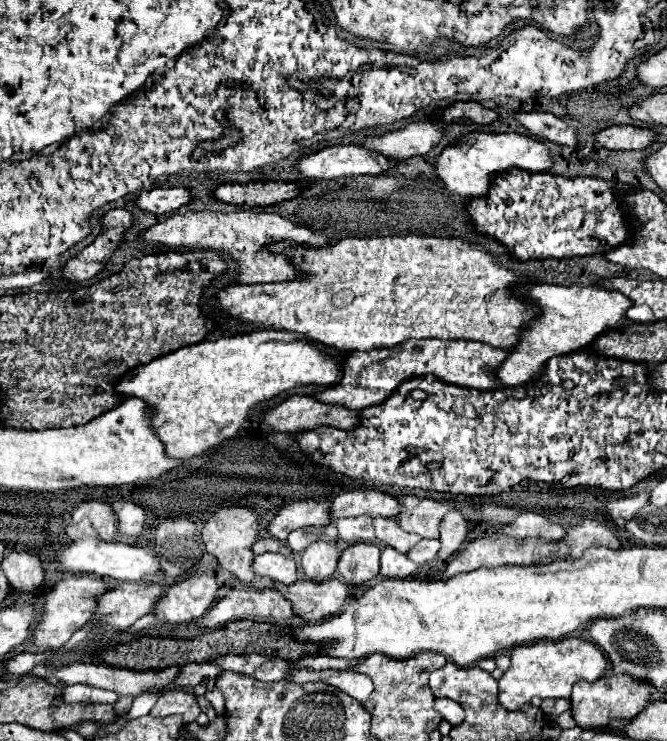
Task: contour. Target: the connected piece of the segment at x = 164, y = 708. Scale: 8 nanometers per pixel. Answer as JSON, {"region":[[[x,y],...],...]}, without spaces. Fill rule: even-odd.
{"region":[[[167,689],[159,697],[155,707],[151,709],[153,717],[167,717],[167,715],[175,715],[175,713],[183,715],[183,723],[195,721],[195,717],[201,713],[195,695],[189,691],[183,691],[183,689]]]}

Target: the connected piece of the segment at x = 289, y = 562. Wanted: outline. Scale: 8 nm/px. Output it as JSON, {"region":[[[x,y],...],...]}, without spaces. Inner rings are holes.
{"region":[[[261,553],[253,561],[253,573],[259,577],[269,577],[271,581],[291,585],[297,581],[297,565],[291,557],[279,553]]]}

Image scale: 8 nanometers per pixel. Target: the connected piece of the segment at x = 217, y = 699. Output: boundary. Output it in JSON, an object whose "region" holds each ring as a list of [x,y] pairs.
{"region":[[[219,689],[207,691],[207,699],[209,699],[209,703],[215,707],[215,711],[217,711],[219,715],[223,715],[223,713],[225,713],[225,701],[223,701],[223,695],[221,695],[221,691],[219,691]]]}

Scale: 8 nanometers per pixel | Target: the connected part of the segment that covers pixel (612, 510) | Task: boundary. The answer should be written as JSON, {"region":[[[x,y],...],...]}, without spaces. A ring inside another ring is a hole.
{"region":[[[637,493],[633,497],[623,497],[623,499],[615,499],[607,503],[607,513],[609,517],[623,527],[629,519],[633,519],[637,515],[639,509],[643,509],[649,503],[649,493]]]}

